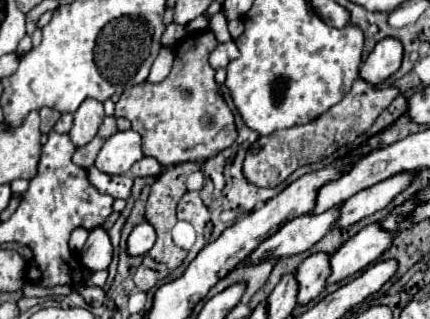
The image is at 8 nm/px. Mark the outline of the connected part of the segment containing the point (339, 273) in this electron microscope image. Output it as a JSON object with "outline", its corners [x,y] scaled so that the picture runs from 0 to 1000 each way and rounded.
{"outline":[[[877,699],[853,705],[840,718],[826,743],[807,749],[774,799],[770,799],[770,862],[760,868],[760,887],[788,887],[807,875],[812,862],[826,862],[830,850],[849,843],[853,831],[872,824],[881,799],[909,768],[919,737],[895,730]]]}

